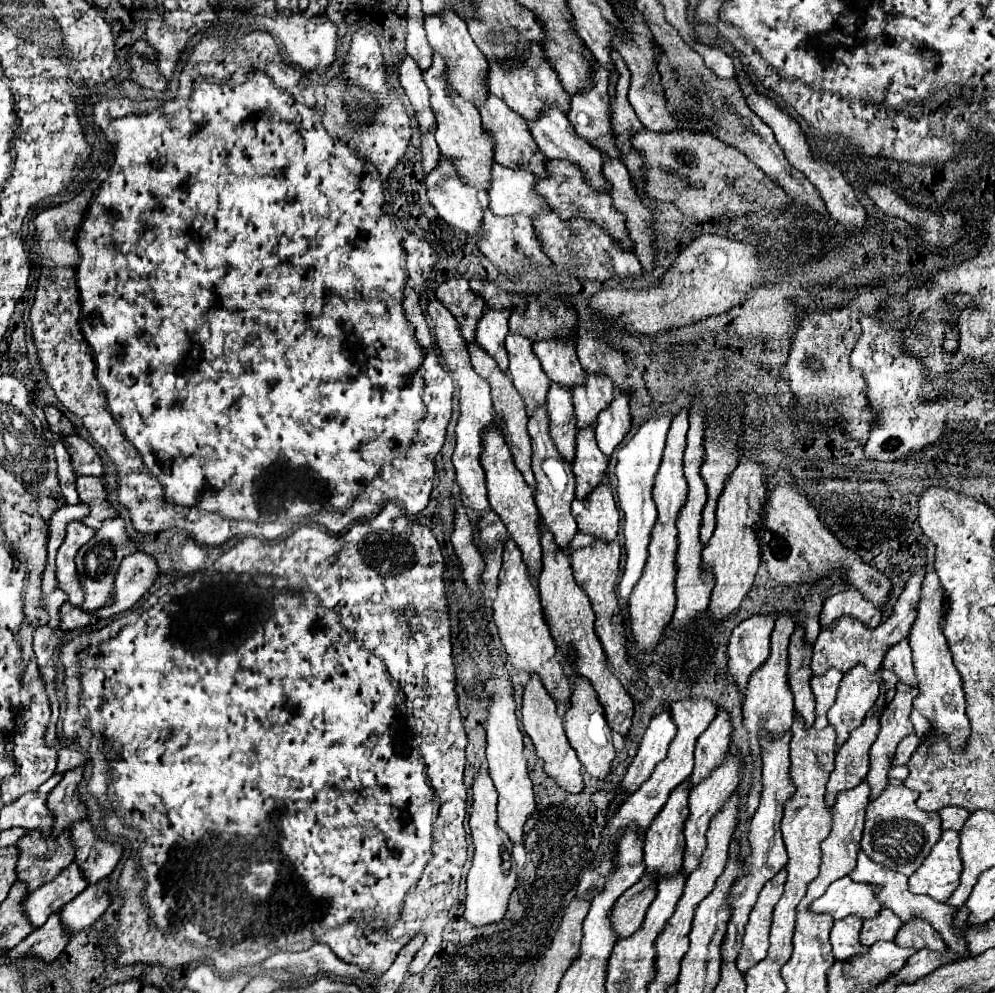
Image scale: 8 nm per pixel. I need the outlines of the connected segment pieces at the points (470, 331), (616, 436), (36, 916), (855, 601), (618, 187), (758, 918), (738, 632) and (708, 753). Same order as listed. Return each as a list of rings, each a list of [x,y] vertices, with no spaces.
[[[456,274],[442,282],[436,288],[436,298],[454,314],[454,318],[460,324],[462,338],[466,342],[474,340],[474,324],[478,322],[478,316],[484,312],[484,300],[480,294],[472,292],[468,286],[468,280],[462,274]]]
[[[618,392],[616,398],[610,402],[610,406],[598,414],[598,420],[596,420],[598,448],[606,456],[612,456],[614,448],[620,444],[620,440],[626,436],[628,430],[630,430],[628,396],[624,392]]]
[[[70,864],[52,882],[44,884],[42,888],[38,888],[38,892],[32,892],[22,900],[24,916],[34,928],[40,928],[48,920],[48,916],[74,900],[86,886],[88,884],[82,878],[78,866]]]
[[[846,588],[846,590],[826,598],[822,612],[820,612],[820,624],[826,626],[842,614],[850,614],[870,628],[882,624],[882,614],[878,612],[878,608],[872,602],[868,602],[862,596],[862,592],[858,592],[856,588]]]
[[[602,150],[602,174],[606,180],[610,180],[610,198],[614,202],[614,208],[618,208],[618,212],[622,212],[626,216],[626,230],[634,242],[634,254],[638,256],[640,264],[644,270],[652,270],[652,254],[654,254],[654,246],[652,246],[652,230],[648,226],[648,222],[652,222],[652,214],[650,210],[642,204],[640,196],[636,194],[636,190],[630,186],[630,174],[626,170],[626,166],[620,160],[608,158]]]
[[[782,870],[774,878],[770,878],[764,884],[764,888],[760,890],[760,896],[758,896],[758,900],[750,912],[748,924],[746,924],[744,946],[740,948],[740,954],[736,958],[736,966],[742,974],[750,966],[754,966],[766,958],[768,932],[770,932],[770,924],[772,924],[772,908],[784,892],[784,882],[786,882],[786,870]]]
[[[750,616],[742,620],[730,634],[726,650],[728,674],[736,682],[740,694],[746,692],[748,680],[770,654],[770,632],[774,628],[772,616]]]
[[[718,712],[710,726],[700,734],[694,754],[694,772],[688,778],[690,788],[698,786],[706,776],[710,776],[728,756],[730,748],[730,718],[726,712]]]

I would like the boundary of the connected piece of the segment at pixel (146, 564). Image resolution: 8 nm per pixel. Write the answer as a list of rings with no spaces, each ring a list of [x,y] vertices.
[[[130,554],[120,562],[120,568],[114,576],[114,590],[112,590],[112,602],[108,606],[102,606],[94,610],[92,614],[98,618],[110,618],[114,614],[120,614],[134,606],[144,592],[152,586],[154,578],[158,574],[156,562],[142,554]]]

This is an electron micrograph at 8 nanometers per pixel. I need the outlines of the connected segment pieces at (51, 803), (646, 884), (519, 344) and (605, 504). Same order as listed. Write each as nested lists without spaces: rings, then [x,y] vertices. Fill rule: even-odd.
[[[82,768],[66,772],[58,782],[58,786],[48,796],[46,806],[54,818],[52,838],[58,838],[64,830],[70,830],[76,822],[86,818],[86,810],[84,806],[80,806],[78,792],[76,792],[80,778],[82,778]],[[78,806],[80,806],[80,812],[78,812]]]
[[[642,876],[616,900],[608,918],[618,940],[632,936],[642,926],[644,914],[654,896],[656,896],[656,884],[650,884],[650,880]]]
[[[520,334],[506,336],[508,350],[508,372],[514,380],[516,390],[522,394],[526,408],[534,408],[534,404],[546,404],[546,392],[550,386],[550,378],[544,374],[538,358],[532,352],[532,342]]]
[[[608,480],[600,482],[586,498],[576,498],[572,502],[572,514],[578,528],[584,532],[604,536],[604,540],[614,540],[618,536],[620,516]]]

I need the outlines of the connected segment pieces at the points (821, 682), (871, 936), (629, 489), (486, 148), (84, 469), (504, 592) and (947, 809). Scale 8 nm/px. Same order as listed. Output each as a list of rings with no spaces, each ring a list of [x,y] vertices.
[[[828,668],[826,674],[810,678],[810,688],[816,698],[816,722],[814,722],[816,730],[822,730],[828,726],[826,712],[836,700],[836,690],[840,686],[840,680],[842,680],[842,672],[836,668]]]
[[[882,908],[878,916],[864,920],[860,930],[860,942],[864,946],[870,946],[878,940],[894,940],[894,932],[898,932],[898,924],[900,918],[888,908]]]
[[[662,412],[658,416],[652,416],[650,420],[644,420],[638,432],[616,450],[616,476],[618,476],[618,504],[624,510],[624,550],[626,550],[626,564],[624,572],[618,580],[618,598],[628,600],[632,594],[632,588],[642,576],[646,556],[648,556],[648,544],[652,536],[652,528],[656,524],[656,504],[652,498],[652,484],[654,476],[658,472],[658,464],[662,460],[662,448],[666,440],[666,432],[670,428],[670,412]]]
[[[434,52],[430,68],[422,70],[422,76],[426,80],[426,86],[430,88],[432,110],[436,114],[436,124],[438,124],[436,142],[440,146],[440,152],[446,152],[446,156],[454,156],[454,160],[458,160],[458,172],[462,172],[462,176],[466,176],[470,184],[478,184],[478,188],[486,188],[486,180],[490,180],[490,156],[494,156],[494,140],[490,140],[490,136],[486,136],[486,132],[482,130],[482,122],[476,106],[452,90],[448,82],[446,64],[442,56],[438,56],[438,52]]]
[[[76,434],[66,436],[66,438],[62,438],[62,444],[70,452],[72,468],[74,468],[76,476],[102,476],[104,474],[104,468],[102,468],[98,454],[80,436],[76,436]]]
[[[512,538],[504,544],[504,556],[502,556],[502,568],[498,574],[498,596],[492,604],[492,618],[498,628],[498,638],[508,654],[508,662],[514,668],[520,668],[524,672],[534,672],[540,676],[544,688],[550,692],[550,696],[560,702],[560,712],[566,708],[566,696],[570,696],[570,682],[562,664],[562,658],[558,656],[558,648],[554,644],[554,638],[550,634],[550,628],[544,618],[540,594],[534,586],[534,580],[528,572],[528,566],[522,560],[520,548],[514,544]]]
[[[944,806],[942,812],[938,812],[942,818],[942,828],[950,828],[950,830],[958,830],[964,824],[966,818],[966,810],[958,808],[958,806]]]

